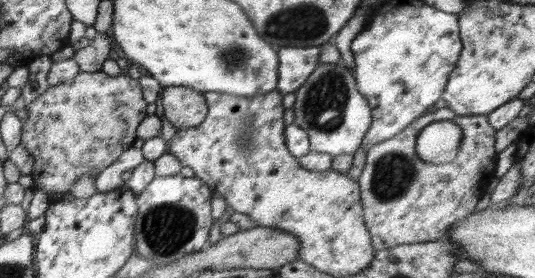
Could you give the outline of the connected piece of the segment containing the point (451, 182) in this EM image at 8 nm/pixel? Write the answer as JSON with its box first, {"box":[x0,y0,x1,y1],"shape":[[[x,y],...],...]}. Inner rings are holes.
{"box":[358,108,497,251],"shape":[[[436,108],[434,113],[418,117],[400,134],[381,141],[368,149],[366,166],[358,178],[360,201],[363,207],[364,224],[371,236],[374,251],[390,249],[397,245],[415,244],[442,240],[452,226],[466,220],[475,211],[478,200],[486,194],[486,188],[494,176],[497,165],[495,136],[497,131],[490,126],[488,115],[460,116],[452,109]],[[452,121],[462,130],[462,143],[458,156],[442,166],[424,163],[416,154],[416,139],[422,130],[434,122]]]}

